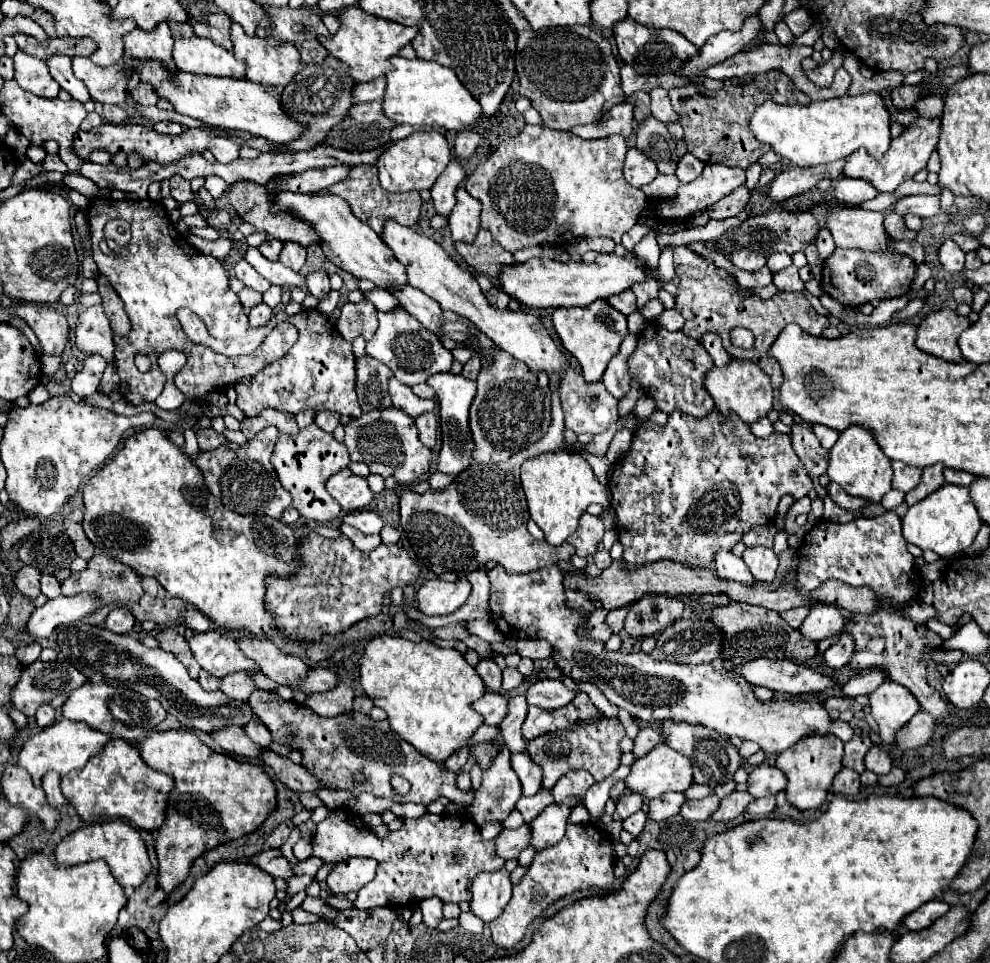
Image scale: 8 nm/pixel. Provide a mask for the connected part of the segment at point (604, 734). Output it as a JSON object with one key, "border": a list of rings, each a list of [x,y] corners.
{"border":[[[604,718],[600,724],[584,724],[584,728],[574,728],[572,732],[552,732],[548,736],[540,736],[528,742],[526,752],[530,758],[542,768],[542,788],[552,790],[560,776],[570,770],[586,770],[596,780],[604,780],[610,776],[620,764],[620,748],[618,742],[624,736],[624,726],[616,718]]]}

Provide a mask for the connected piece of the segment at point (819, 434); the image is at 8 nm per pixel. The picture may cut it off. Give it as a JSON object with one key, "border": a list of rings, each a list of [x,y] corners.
{"border":[[[816,424],[816,426],[812,428],[812,432],[816,434],[816,438],[820,440],[820,444],[822,444],[826,450],[830,450],[830,448],[836,444],[836,440],[838,440],[838,434],[836,434],[832,428],[824,428],[824,426],[820,426],[820,424]]]}

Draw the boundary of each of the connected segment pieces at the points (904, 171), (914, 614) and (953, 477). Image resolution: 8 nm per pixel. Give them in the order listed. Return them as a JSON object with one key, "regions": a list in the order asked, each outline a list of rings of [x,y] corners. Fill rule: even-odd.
{"regions":[[[[918,116],[918,118],[914,118],[910,122],[910,126],[900,136],[890,140],[890,148],[886,150],[886,154],[882,158],[874,158],[874,156],[868,154],[866,148],[858,148],[848,158],[848,164],[844,168],[844,176],[870,180],[872,184],[876,184],[876,188],[880,192],[892,192],[892,190],[896,190],[896,186],[900,182],[904,182],[908,178],[914,178],[916,172],[926,168],[926,162],[928,162],[930,154],[936,150],[938,136],[940,136],[940,120],[938,118]]],[[[914,600],[914,604],[910,604],[910,606],[906,608],[906,614],[908,614],[916,624],[922,624],[922,622],[926,622],[928,618],[936,616],[936,610],[934,610],[934,606],[928,606],[928,604],[920,602],[920,600]]],[[[952,468],[944,470],[944,478],[948,484],[956,484],[956,486],[970,486],[974,482],[974,474],[968,474],[964,470],[952,470]]]]}

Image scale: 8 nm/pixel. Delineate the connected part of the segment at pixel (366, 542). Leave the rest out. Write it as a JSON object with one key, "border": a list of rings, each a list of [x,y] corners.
{"border":[[[342,524],[340,530],[342,530],[344,536],[348,536],[354,542],[354,546],[358,550],[372,550],[372,548],[376,548],[380,544],[380,536],[366,536],[366,534],[362,534],[360,530],[356,530],[356,528],[348,526],[348,524]]]}

